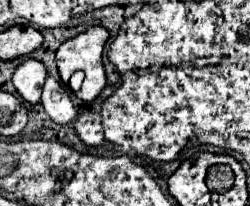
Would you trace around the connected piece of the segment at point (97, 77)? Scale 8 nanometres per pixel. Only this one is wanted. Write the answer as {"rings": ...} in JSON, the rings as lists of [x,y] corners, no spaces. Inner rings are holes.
{"rings":[[[93,26],[79,36],[63,42],[57,50],[57,68],[63,84],[69,82],[75,70],[85,72],[85,82],[75,96],[83,102],[93,102],[107,84],[107,74],[103,68],[103,46],[109,32],[103,26]]]}

